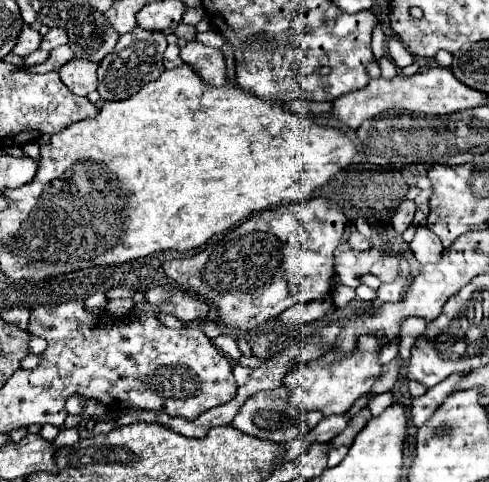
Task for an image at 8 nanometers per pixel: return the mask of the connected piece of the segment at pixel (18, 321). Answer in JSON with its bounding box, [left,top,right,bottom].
[2,307,30,329]

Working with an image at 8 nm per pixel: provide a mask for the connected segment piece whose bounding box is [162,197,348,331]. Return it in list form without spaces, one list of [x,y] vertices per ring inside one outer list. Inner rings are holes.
[[[314,197],[302,203],[284,203],[274,209],[256,213],[240,227],[228,231],[220,241],[206,245],[200,253],[186,259],[170,259],[162,265],[164,273],[182,289],[192,291],[218,307],[218,317],[232,331],[256,331],[268,319],[278,317],[284,309],[296,303],[310,303],[332,291],[330,277],[334,275],[334,249],[340,245],[346,215],[326,197]]]

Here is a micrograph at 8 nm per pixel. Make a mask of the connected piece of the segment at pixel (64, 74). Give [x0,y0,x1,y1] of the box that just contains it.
[60,59,96,95]

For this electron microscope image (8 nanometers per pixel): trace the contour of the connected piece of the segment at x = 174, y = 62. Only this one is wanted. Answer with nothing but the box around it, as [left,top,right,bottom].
[164,45,182,69]

